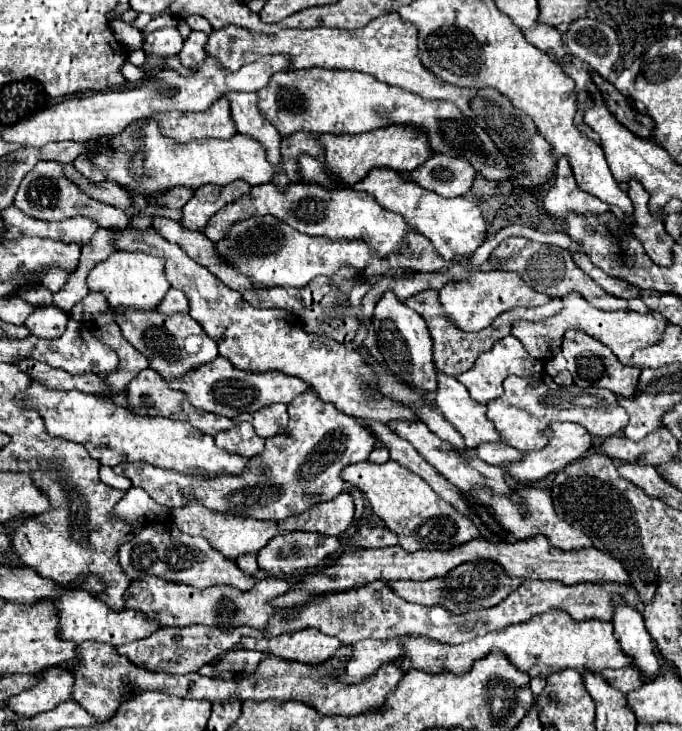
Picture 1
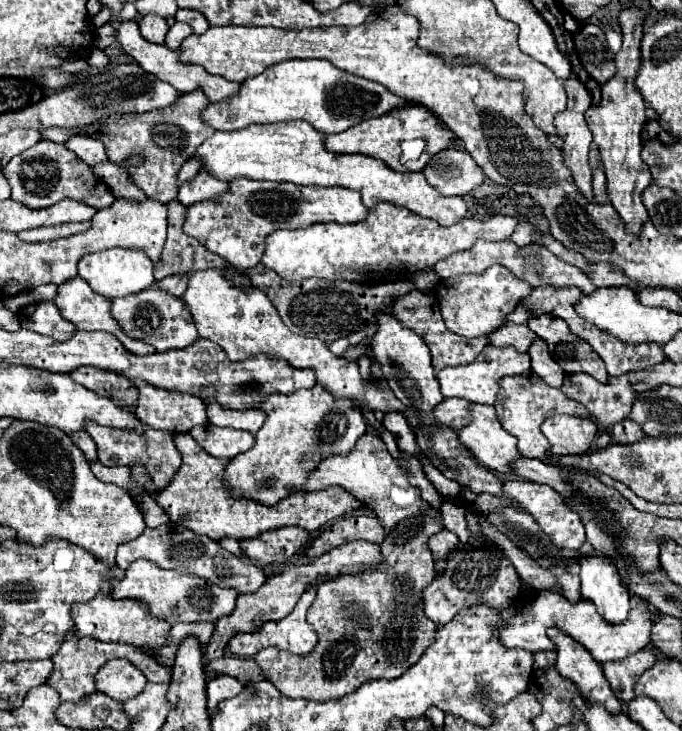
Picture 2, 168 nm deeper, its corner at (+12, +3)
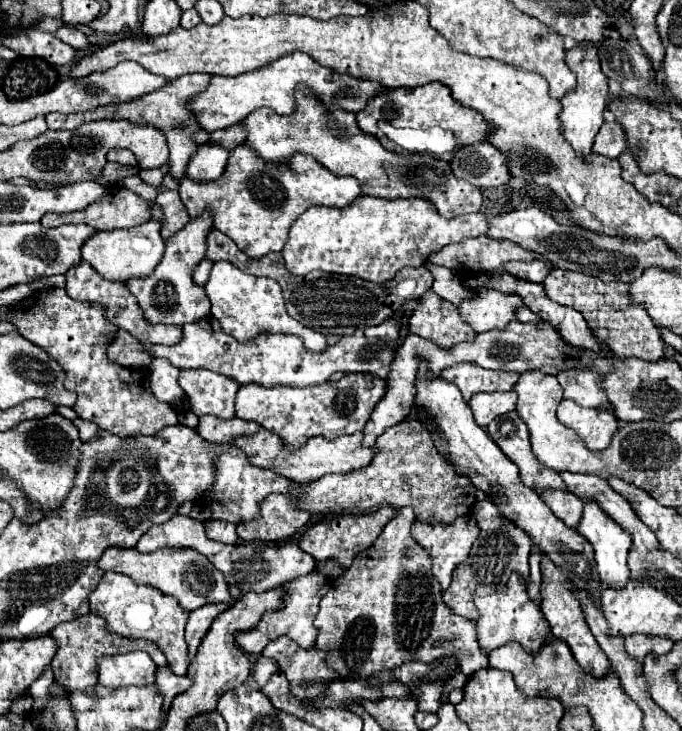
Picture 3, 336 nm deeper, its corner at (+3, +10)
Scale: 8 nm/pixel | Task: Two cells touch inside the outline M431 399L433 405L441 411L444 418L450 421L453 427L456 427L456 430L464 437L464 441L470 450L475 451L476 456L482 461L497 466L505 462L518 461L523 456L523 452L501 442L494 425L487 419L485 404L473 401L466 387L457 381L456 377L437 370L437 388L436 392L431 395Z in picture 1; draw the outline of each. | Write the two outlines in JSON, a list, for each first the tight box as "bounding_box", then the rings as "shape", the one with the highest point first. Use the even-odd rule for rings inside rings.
[{"bounding_box":[431,370,501,451],"shape":[[[437,370],[437,388],[431,399],[444,418],[464,437],[470,450],[474,451],[479,443],[501,442],[494,425],[487,419],[485,404],[473,401],[456,377]]]},{"bounding_box":[474,442,523,466],"shape":[[[503,442],[479,443],[474,451],[479,459],[494,466],[505,462],[518,461],[523,456],[523,452],[517,451],[517,449]]]}]

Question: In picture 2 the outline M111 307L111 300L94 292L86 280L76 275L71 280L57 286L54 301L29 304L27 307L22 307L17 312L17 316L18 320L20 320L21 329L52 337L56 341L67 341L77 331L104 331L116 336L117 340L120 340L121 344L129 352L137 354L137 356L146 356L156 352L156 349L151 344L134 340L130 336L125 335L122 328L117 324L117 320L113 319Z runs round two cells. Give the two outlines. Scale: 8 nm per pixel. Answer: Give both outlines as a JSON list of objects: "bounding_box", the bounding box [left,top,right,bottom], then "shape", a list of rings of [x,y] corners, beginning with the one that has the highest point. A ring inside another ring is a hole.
[{"bounding_box":[53,275,156,356],"shape":[[[78,275],[71,278],[71,280],[64,282],[64,284],[57,286],[57,293],[53,302],[55,302],[58,311],[63,318],[72,322],[72,324],[78,328],[78,331],[108,332],[110,335],[116,336],[117,340],[120,340],[121,344],[123,344],[129,352],[137,354],[137,356],[146,356],[156,352],[156,349],[154,349],[151,344],[134,340],[133,338],[130,338],[130,336],[125,335],[122,328],[117,324],[117,320],[113,319],[111,313],[112,301],[104,298],[101,294],[94,292],[92,287],[88,285],[88,282]]]},{"bounding_box":[17,301,78,341],"shape":[[[53,301],[29,304],[17,312],[21,329],[52,337],[56,341],[67,341],[78,328],[64,319]]]}]

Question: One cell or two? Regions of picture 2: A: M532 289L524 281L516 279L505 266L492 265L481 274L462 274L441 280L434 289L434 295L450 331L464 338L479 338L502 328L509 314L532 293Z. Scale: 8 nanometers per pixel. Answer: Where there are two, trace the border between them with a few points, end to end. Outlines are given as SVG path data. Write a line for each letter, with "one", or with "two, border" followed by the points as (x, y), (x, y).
A: one

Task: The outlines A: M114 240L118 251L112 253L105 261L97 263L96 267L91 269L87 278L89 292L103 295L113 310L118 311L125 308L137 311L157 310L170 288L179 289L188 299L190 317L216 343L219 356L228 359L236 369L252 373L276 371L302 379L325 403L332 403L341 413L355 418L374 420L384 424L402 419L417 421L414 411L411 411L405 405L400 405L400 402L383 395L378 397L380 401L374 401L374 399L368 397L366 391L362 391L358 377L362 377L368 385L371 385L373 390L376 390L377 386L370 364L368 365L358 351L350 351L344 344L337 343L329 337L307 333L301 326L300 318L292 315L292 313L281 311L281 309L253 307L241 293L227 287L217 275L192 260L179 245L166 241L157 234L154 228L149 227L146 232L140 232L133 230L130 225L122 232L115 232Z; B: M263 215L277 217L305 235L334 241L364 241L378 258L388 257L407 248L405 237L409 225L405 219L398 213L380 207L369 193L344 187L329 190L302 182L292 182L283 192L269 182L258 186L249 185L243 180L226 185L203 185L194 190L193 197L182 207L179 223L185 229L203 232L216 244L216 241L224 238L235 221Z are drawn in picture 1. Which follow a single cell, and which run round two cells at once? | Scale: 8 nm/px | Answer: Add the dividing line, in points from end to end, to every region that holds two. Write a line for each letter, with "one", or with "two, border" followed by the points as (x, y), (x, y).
A: two, border (118, 250), (140, 250), (161, 256), (164, 259), (164, 274), (171, 287)
B: two, border (253, 186), (235, 201), (218, 210), (209, 219), (203, 232)

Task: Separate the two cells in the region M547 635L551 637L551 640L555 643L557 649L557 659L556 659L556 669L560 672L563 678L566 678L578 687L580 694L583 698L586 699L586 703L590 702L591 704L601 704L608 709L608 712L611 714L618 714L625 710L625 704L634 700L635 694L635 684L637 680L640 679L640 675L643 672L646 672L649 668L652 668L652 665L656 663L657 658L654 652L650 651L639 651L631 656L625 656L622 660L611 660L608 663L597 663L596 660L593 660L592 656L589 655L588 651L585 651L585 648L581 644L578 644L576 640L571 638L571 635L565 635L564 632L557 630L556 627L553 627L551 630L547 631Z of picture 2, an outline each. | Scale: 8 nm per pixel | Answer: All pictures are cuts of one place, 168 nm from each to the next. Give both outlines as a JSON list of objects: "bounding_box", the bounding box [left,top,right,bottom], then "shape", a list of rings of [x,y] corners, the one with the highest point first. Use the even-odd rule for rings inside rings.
[{"bounding_box":[547,627,625,714],"shape":[[[553,627],[547,631],[547,635],[551,637],[551,640],[555,643],[557,649],[556,669],[560,672],[563,678],[566,678],[578,687],[580,694],[586,699],[586,703],[601,704],[608,709],[611,714],[618,714],[625,710],[625,705],[622,701],[618,700],[611,690],[611,686],[608,683],[606,675],[604,675],[602,664],[593,660],[588,651],[581,644],[578,644],[576,640],[571,638],[571,635],[565,635],[564,632],[557,630]]]},{"bounding_box":[602,651,656,705],"shape":[[[639,651],[631,656],[625,656],[622,660],[602,663],[604,675],[612,692],[624,705],[634,700],[635,684],[640,675],[656,663],[656,656],[654,652]]]}]

